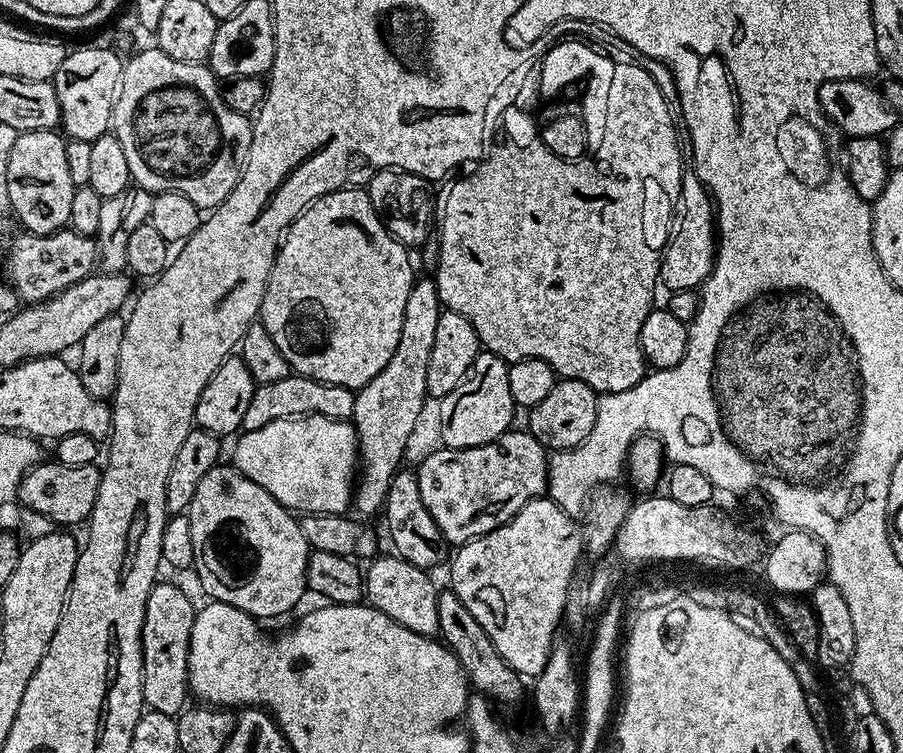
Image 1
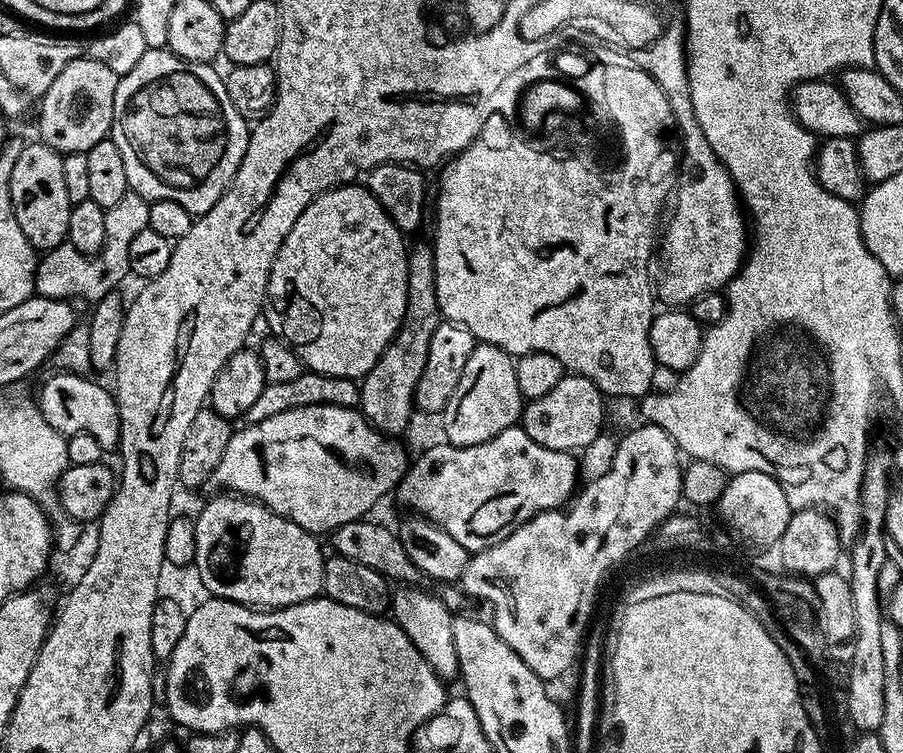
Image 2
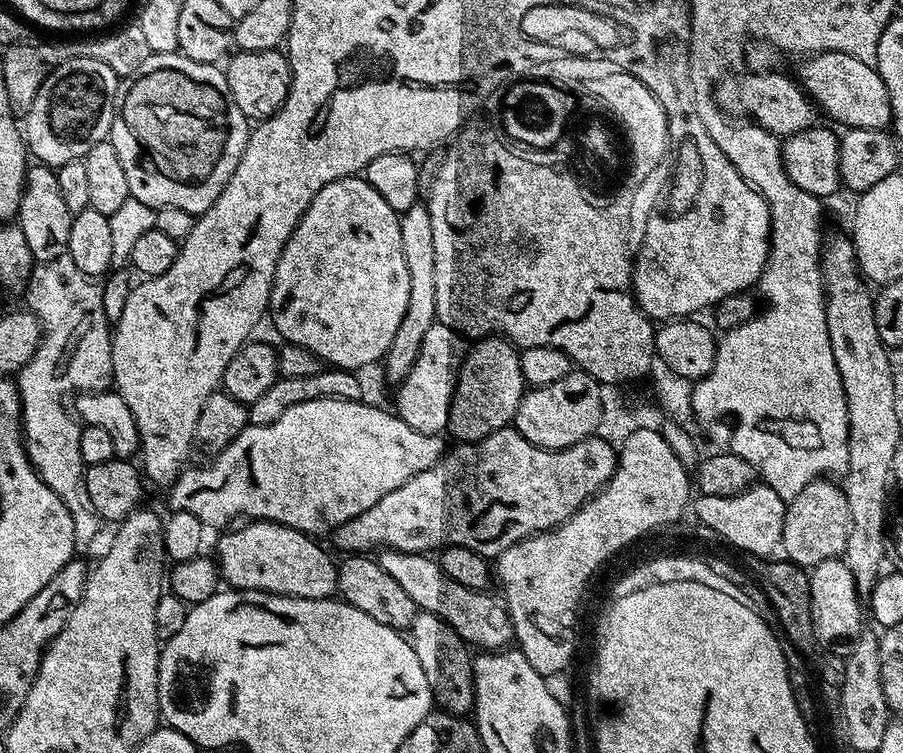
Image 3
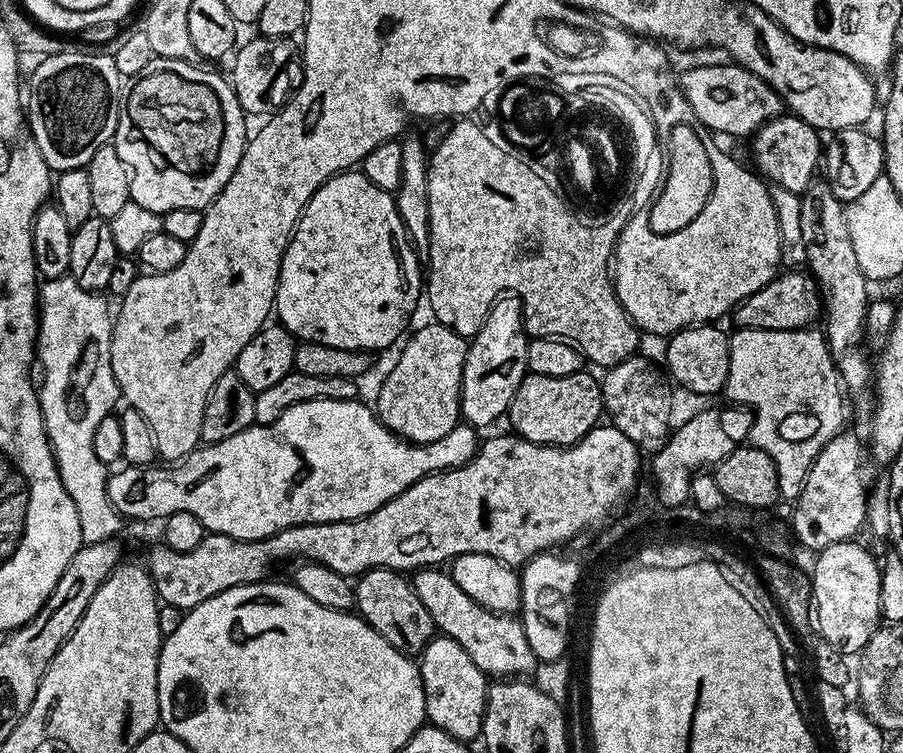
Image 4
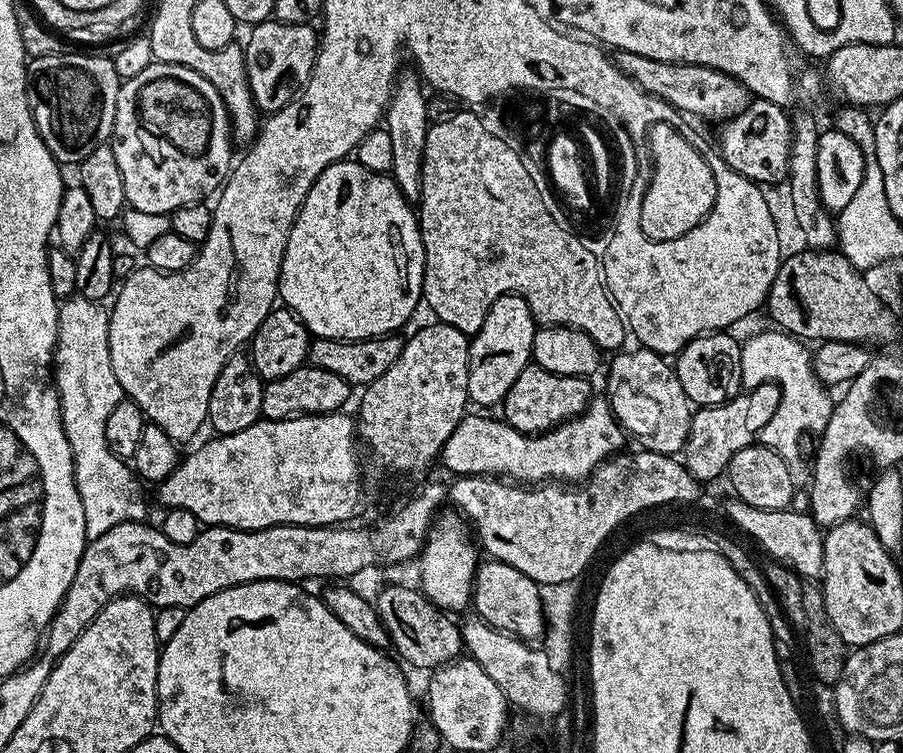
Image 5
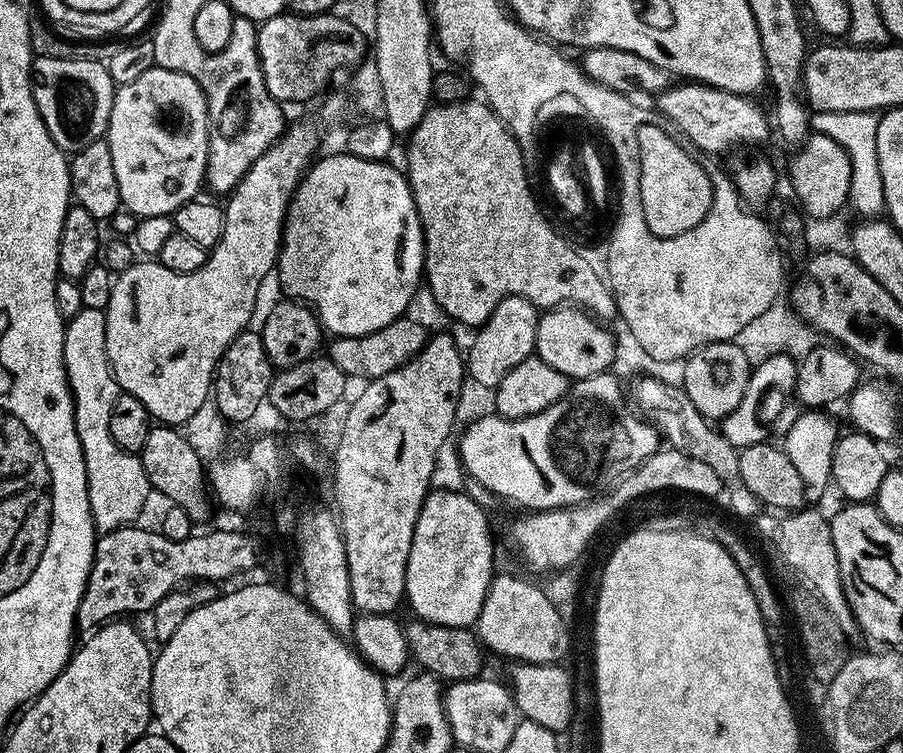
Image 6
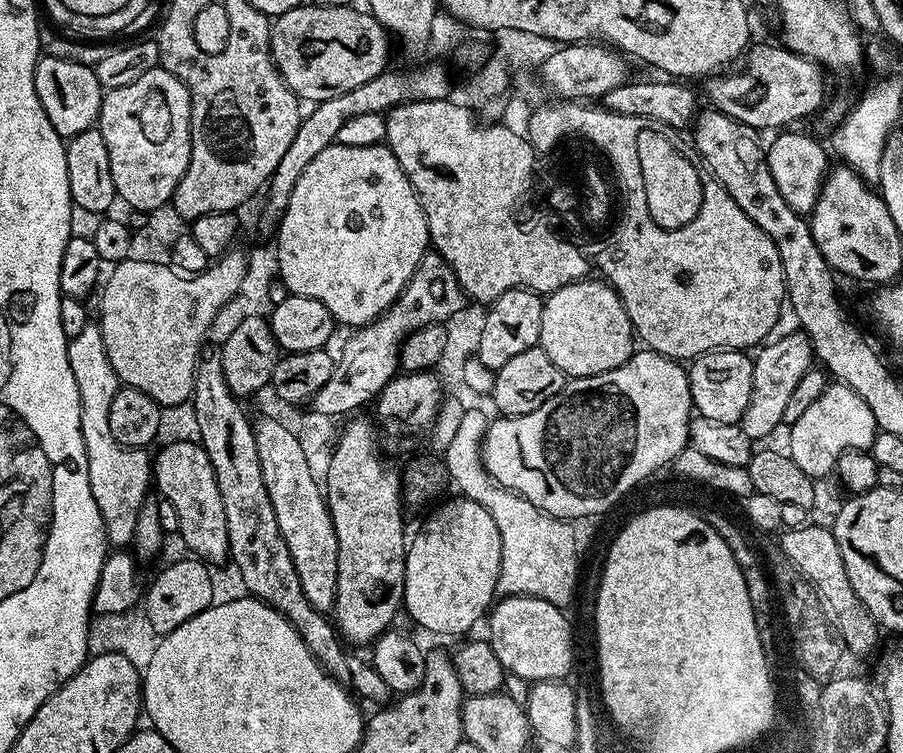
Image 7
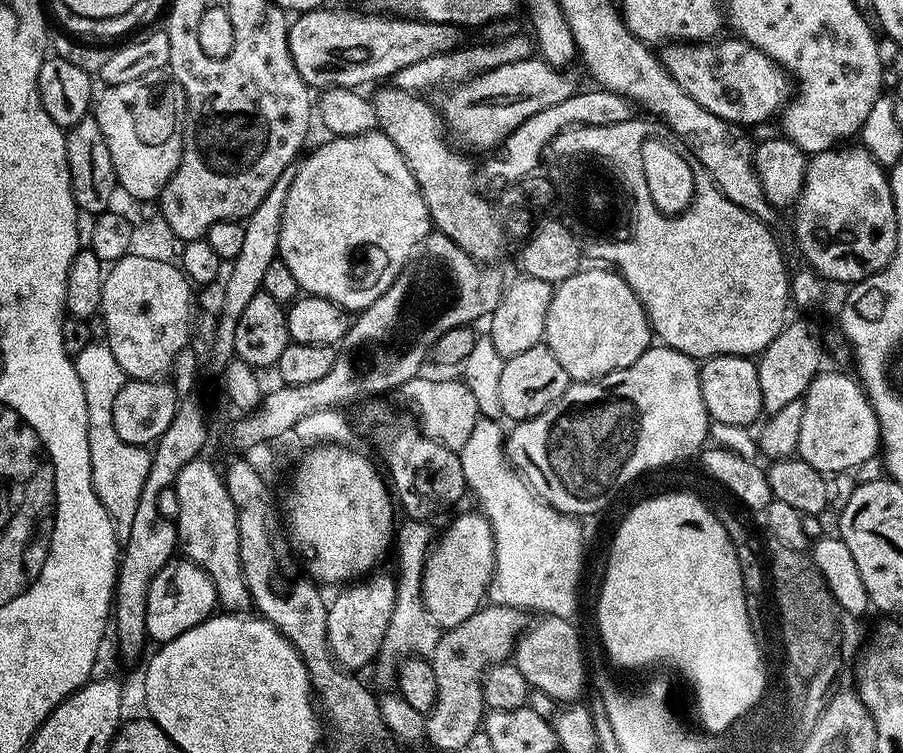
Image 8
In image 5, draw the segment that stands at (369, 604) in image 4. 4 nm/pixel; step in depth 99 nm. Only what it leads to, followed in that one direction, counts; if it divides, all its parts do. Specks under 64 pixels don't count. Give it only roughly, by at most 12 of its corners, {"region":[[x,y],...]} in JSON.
{"region":[[419,587],[374,596],[395,655],[435,670],[461,655],[460,624]]}

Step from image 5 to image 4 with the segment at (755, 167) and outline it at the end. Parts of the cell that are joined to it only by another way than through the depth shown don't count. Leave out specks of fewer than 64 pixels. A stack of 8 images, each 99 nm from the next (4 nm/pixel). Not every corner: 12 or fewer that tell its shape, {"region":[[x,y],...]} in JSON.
{"region":[[781,114],[751,137],[769,185],[799,194],[821,171],[821,133]]}

